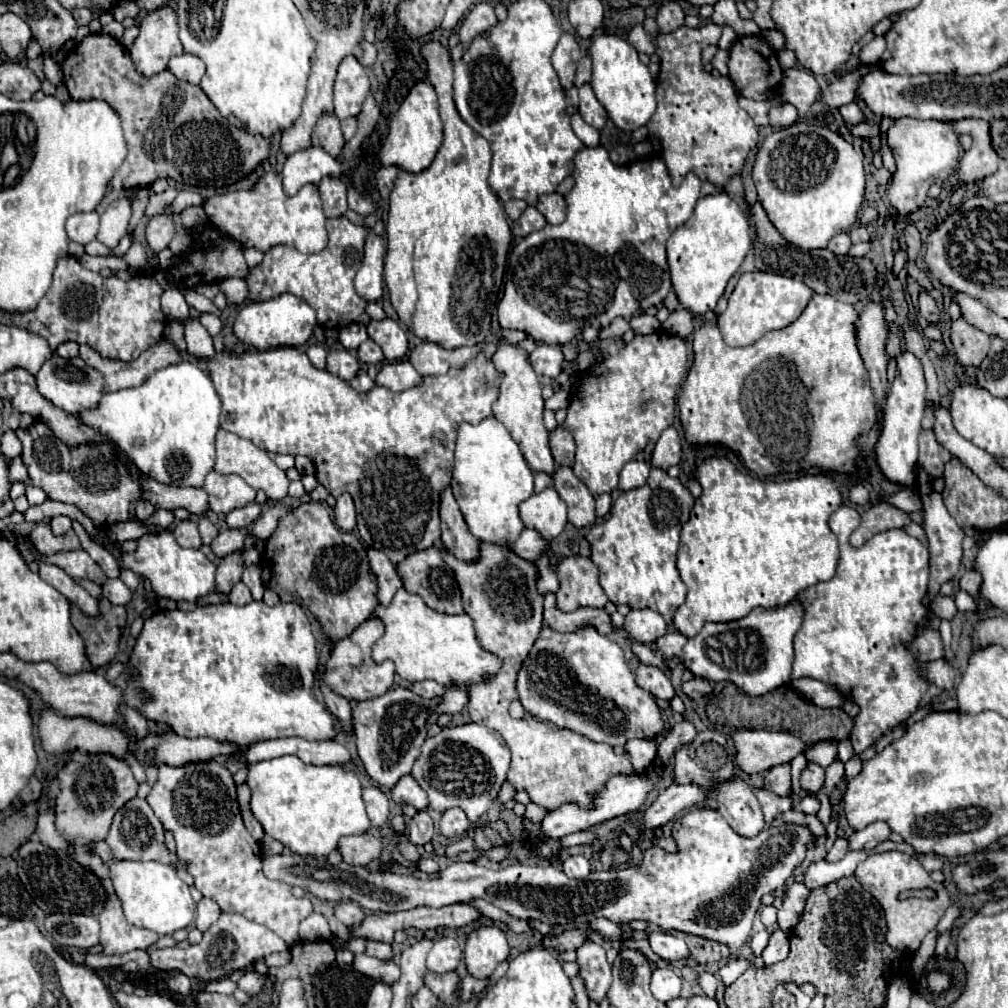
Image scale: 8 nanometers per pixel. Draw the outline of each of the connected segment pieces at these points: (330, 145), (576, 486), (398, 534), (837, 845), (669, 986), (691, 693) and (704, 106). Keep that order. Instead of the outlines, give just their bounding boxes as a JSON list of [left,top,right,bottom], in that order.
[[312,115,344,157],[554,467,596,529],[80,339,500,565],[824,839,848,861],[652,969,682,1001],[682,677,712,699],[644,19,758,189]]

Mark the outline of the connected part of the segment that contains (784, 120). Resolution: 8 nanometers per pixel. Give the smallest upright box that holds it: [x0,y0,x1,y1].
[768,103,798,127]

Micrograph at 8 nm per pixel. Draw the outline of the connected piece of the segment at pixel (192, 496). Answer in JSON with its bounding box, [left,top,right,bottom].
[144,479,208,515]

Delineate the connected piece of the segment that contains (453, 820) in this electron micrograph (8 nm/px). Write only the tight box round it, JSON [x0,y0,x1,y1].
[440,807,468,837]

